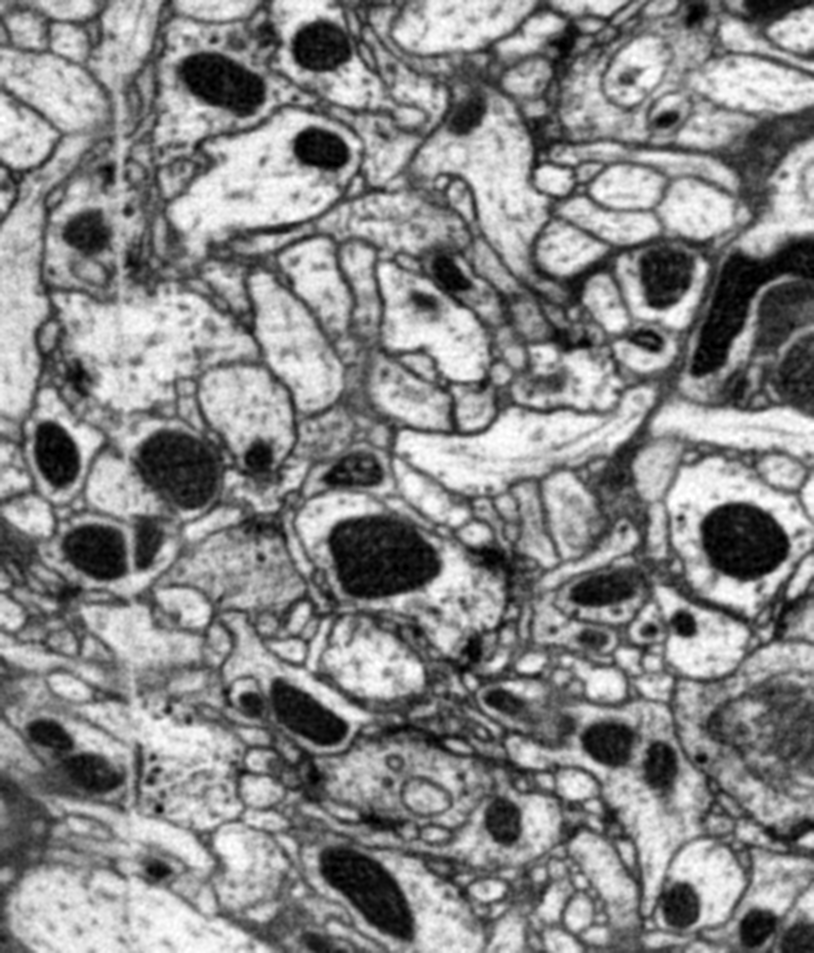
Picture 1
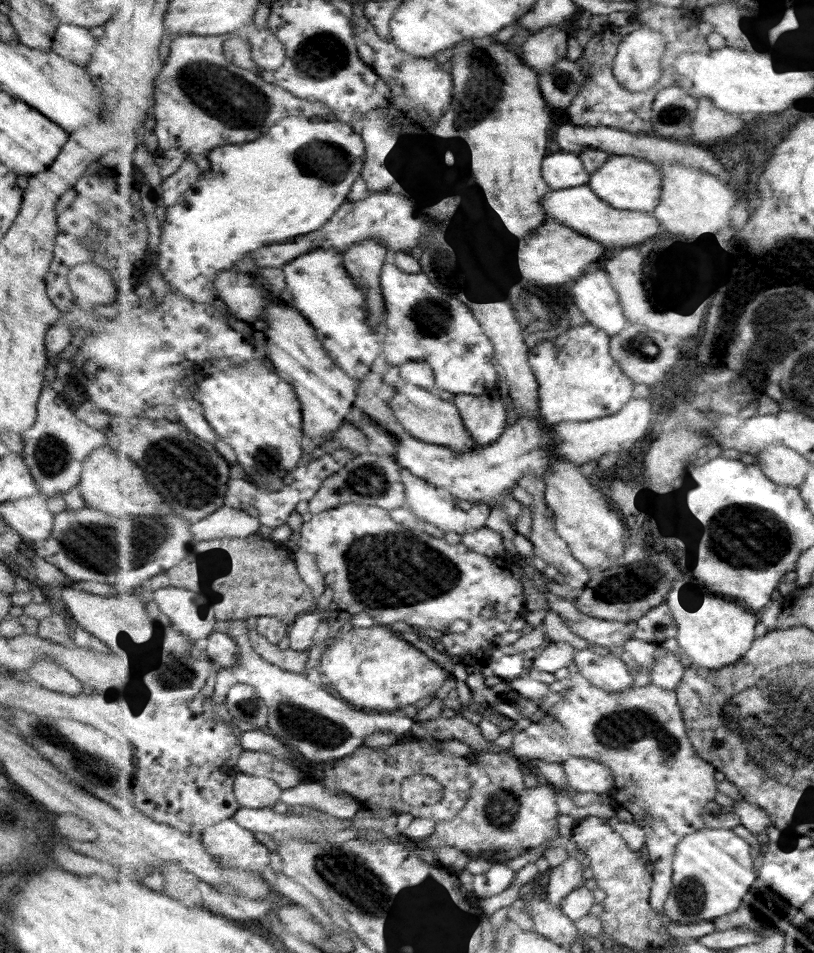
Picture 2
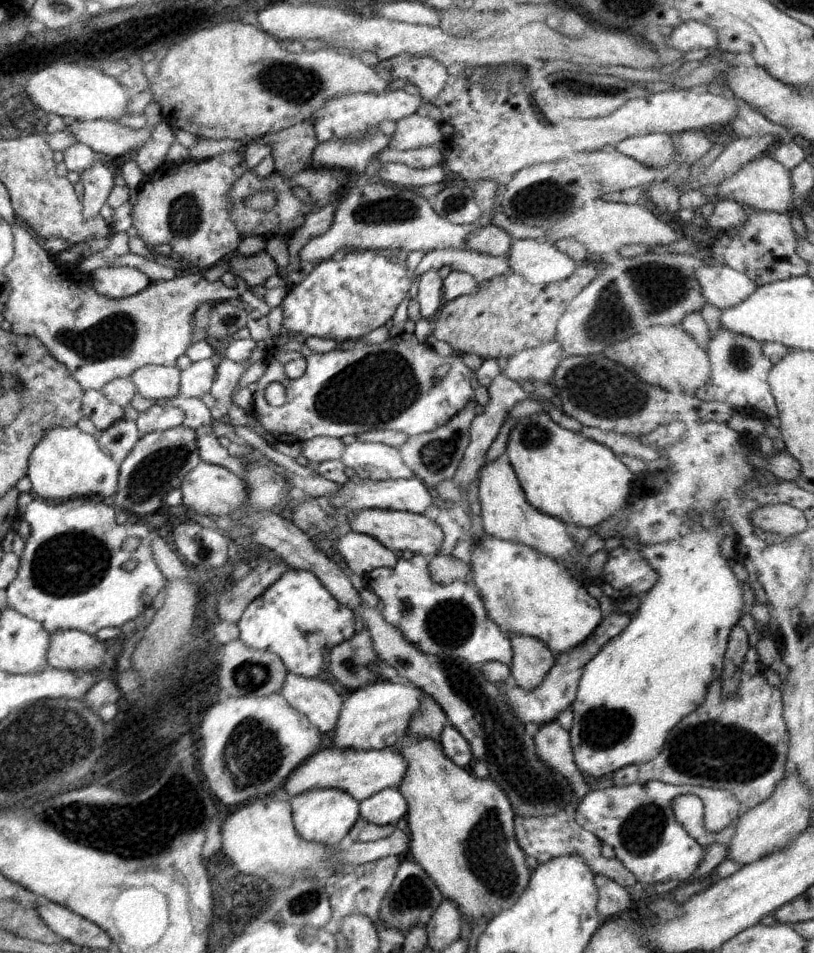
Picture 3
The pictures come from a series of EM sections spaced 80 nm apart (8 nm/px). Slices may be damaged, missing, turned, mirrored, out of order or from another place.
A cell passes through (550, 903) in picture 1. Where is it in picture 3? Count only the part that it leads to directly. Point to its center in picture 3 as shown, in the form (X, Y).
(95, 180)

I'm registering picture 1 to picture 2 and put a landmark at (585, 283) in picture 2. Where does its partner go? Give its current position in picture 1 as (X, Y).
(584, 280)

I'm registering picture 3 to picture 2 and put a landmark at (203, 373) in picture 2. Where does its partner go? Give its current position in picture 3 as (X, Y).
(634, 487)

